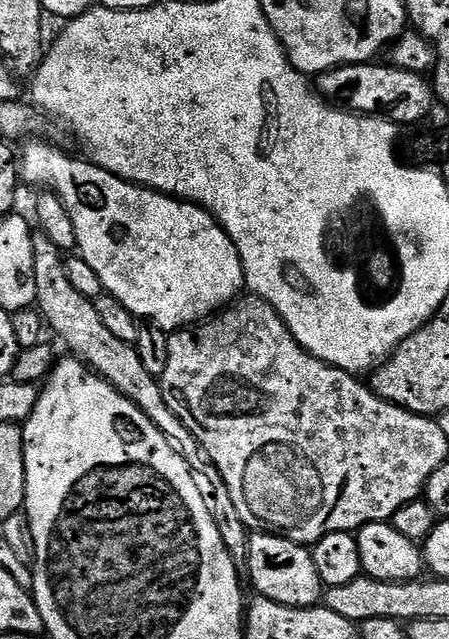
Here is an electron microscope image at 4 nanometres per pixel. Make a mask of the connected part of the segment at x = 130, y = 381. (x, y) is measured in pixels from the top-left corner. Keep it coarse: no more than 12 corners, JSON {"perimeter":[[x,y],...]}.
{"perimeter":[[37,230],[35,307],[76,359],[139,406],[180,452],[235,566],[251,532],[211,454],[167,406],[136,347],[71,286]]}

